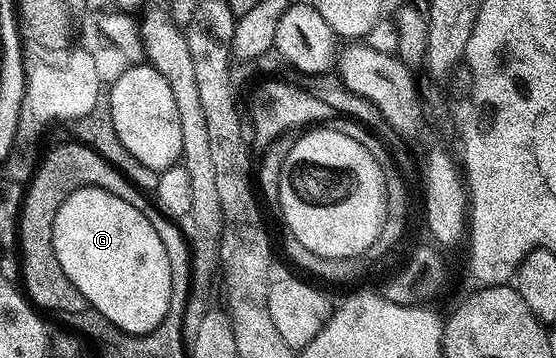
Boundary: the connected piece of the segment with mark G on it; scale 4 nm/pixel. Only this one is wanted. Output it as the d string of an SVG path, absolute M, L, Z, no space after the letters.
M80 187L63 201L63 205L59 205L53 215L53 244L55 257L59 257L59 265L63 265L63 273L71 277L82 300L107 317L118 330L149 335L165 320L171 305L171 265L167 261L167 252L163 250L163 241L159 241L159 233L155 233L151 221L147 221L135 205L98 187Z

